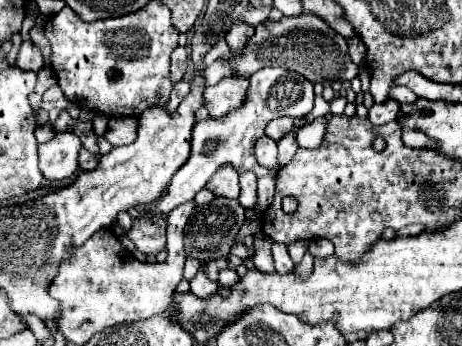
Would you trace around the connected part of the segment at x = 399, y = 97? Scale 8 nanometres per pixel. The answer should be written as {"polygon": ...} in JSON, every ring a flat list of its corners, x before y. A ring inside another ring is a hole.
{"polygon":[[394,86,390,90,389,98,396,100,400,104,414,103,418,100,416,94,406,86]]}

